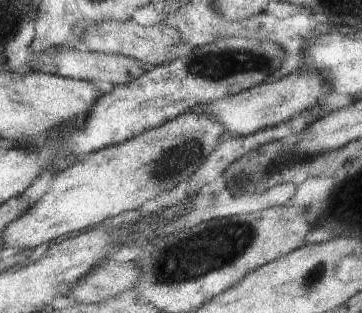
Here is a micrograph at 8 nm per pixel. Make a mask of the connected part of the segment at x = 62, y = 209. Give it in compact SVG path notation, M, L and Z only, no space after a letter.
M202 110L184 113L157 129L140 133L125 143L100 149L92 153L86 162L74 162L64 170L56 170L53 172L54 180L49 191L34 202L18 220L5 228L4 248L36 248L46 242L61 240L64 234L86 232L106 219L139 209L144 202L155 200L160 192L170 190L179 182L188 180L216 145L232 136L228 132L222 123L217 123Z

